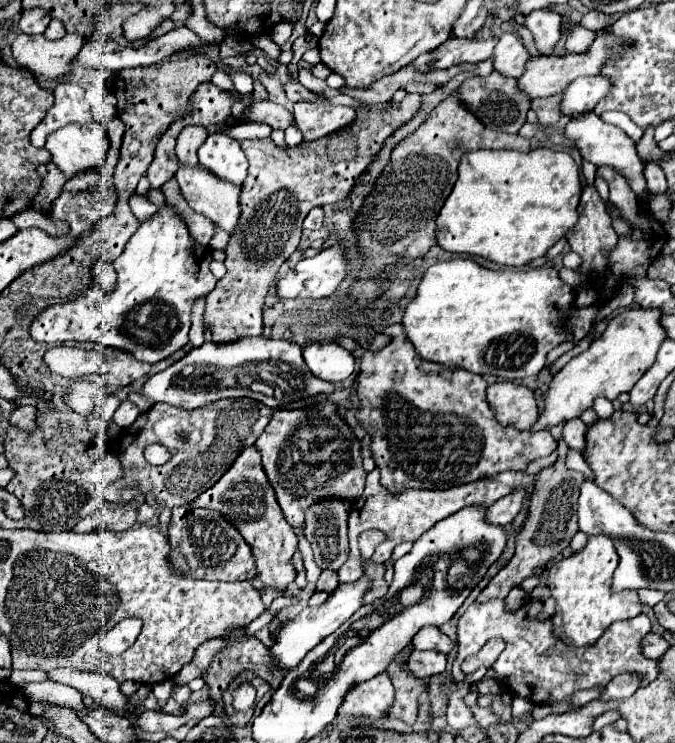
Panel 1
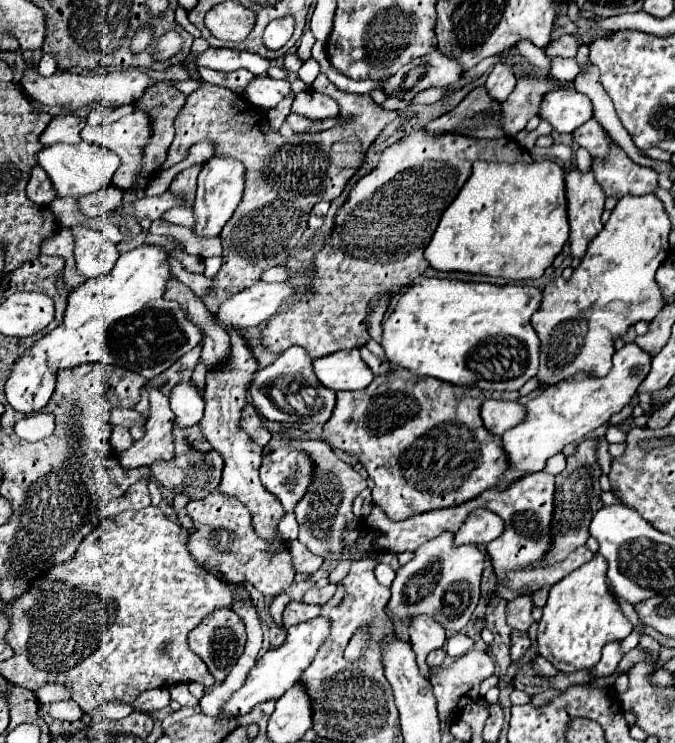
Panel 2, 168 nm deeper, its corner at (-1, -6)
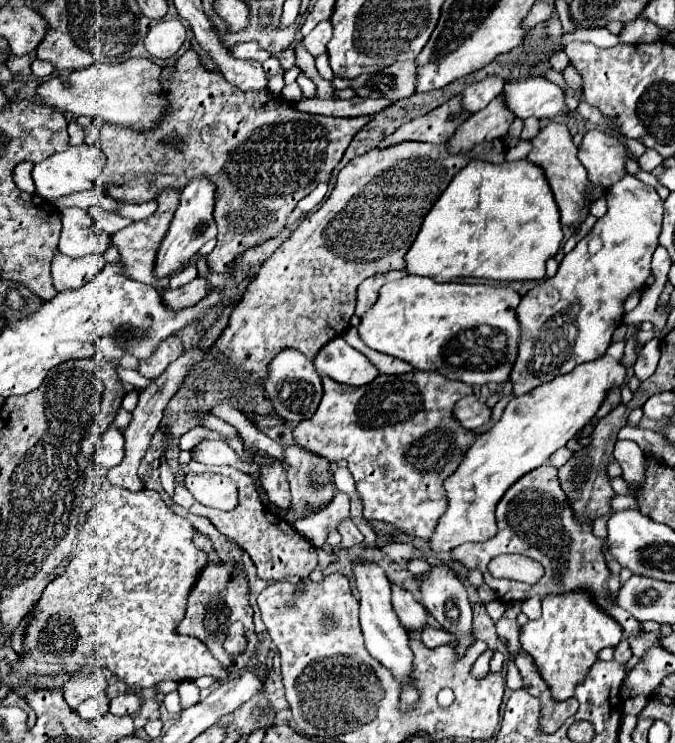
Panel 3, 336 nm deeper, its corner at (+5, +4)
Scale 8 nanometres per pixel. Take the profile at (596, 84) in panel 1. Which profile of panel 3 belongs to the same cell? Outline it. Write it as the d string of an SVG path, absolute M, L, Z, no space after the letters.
M545 78L505 82L503 100L515 118L521 120L529 116L553 120L555 116L563 114L563 110L567 110L563 90Z

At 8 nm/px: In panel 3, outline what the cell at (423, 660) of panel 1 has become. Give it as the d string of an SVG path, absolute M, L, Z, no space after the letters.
M427 626L423 628L423 634L421 634L421 640L427 648L437 648L441 644L449 644L451 642L451 634L441 630L441 628L433 628L433 626Z

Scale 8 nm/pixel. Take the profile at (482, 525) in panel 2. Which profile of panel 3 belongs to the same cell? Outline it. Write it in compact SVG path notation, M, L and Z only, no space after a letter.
M625 342L611 344L599 360L575 368L567 376L557 376L535 388L535 392L513 398L507 404L501 420L489 432L475 438L459 468L445 478L447 510L429 538L431 550L449 552L459 544L485 542L497 534L495 506L513 482L545 464L555 450L563 448L595 416L607 388L623 386L625 368L619 362L623 358L623 348Z

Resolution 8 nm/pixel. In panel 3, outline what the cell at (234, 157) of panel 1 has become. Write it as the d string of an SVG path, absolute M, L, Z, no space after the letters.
M193 180L189 186L185 186L185 190L181 192L181 200L179 200L179 208L175 210L175 218L161 242L161 248L157 252L155 258L155 268L153 274L155 278L165 278L165 276L173 276L179 270L183 270L189 260L199 252L199 248L217 236L217 226L213 220L213 206L215 206L215 188L211 184L211 180Z

